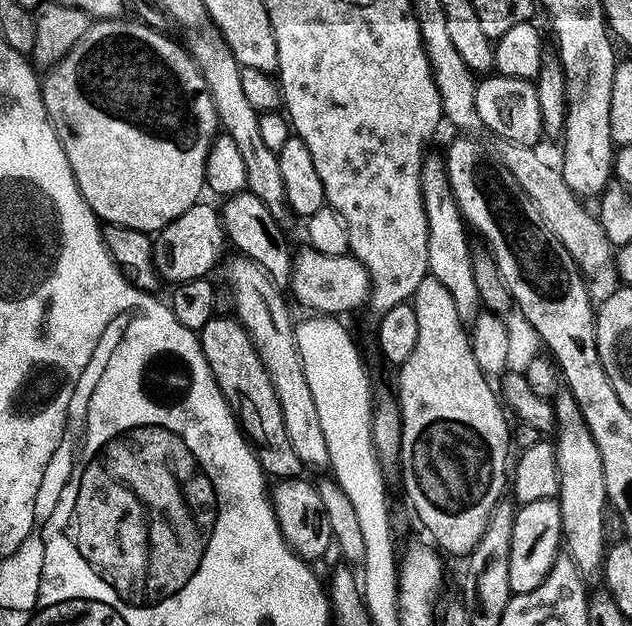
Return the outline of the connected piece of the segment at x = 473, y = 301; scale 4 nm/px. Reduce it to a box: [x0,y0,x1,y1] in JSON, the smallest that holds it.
[420,155,482,322]

